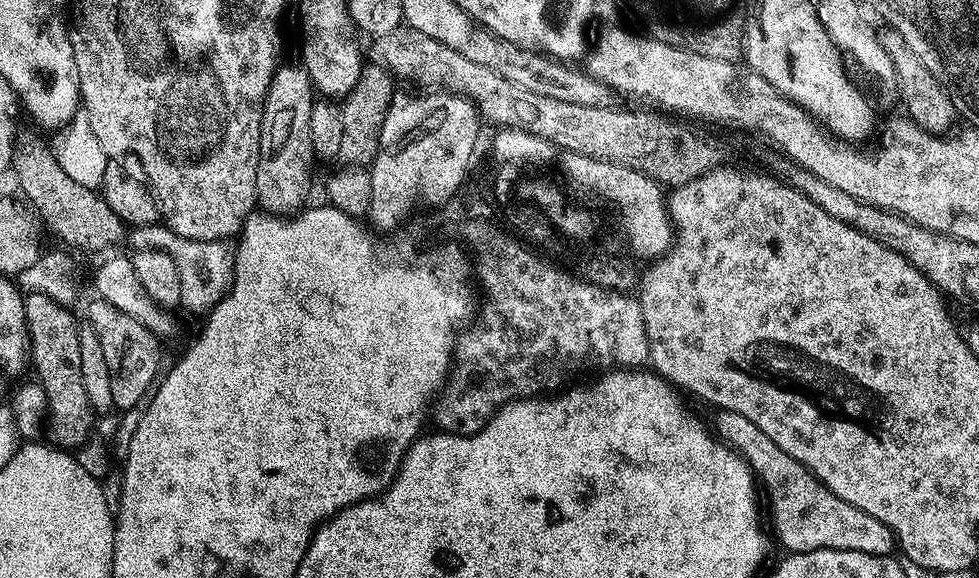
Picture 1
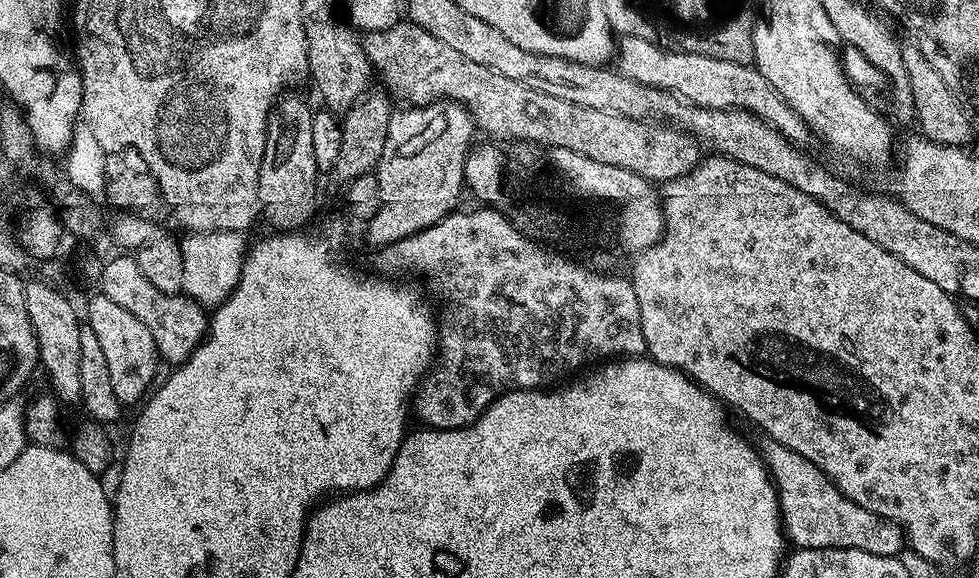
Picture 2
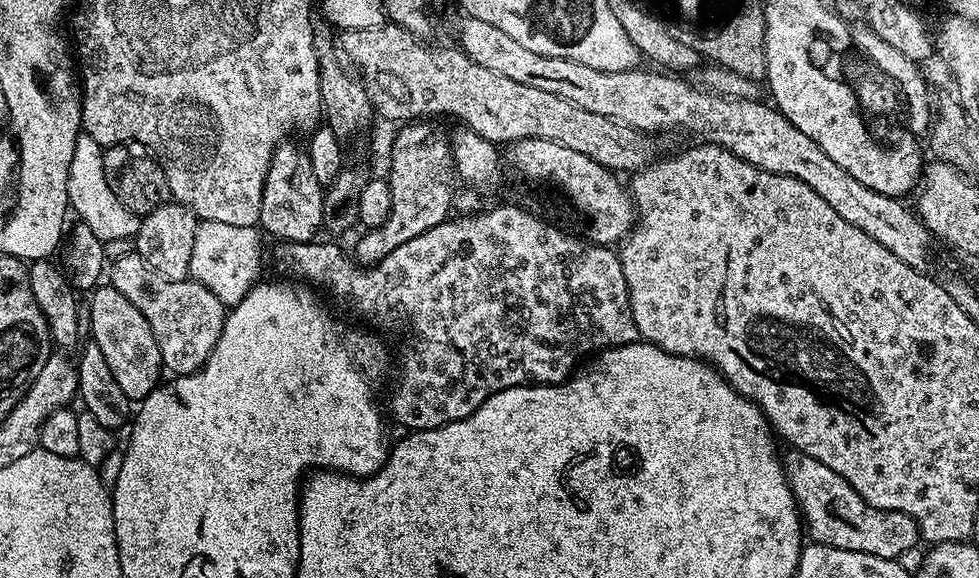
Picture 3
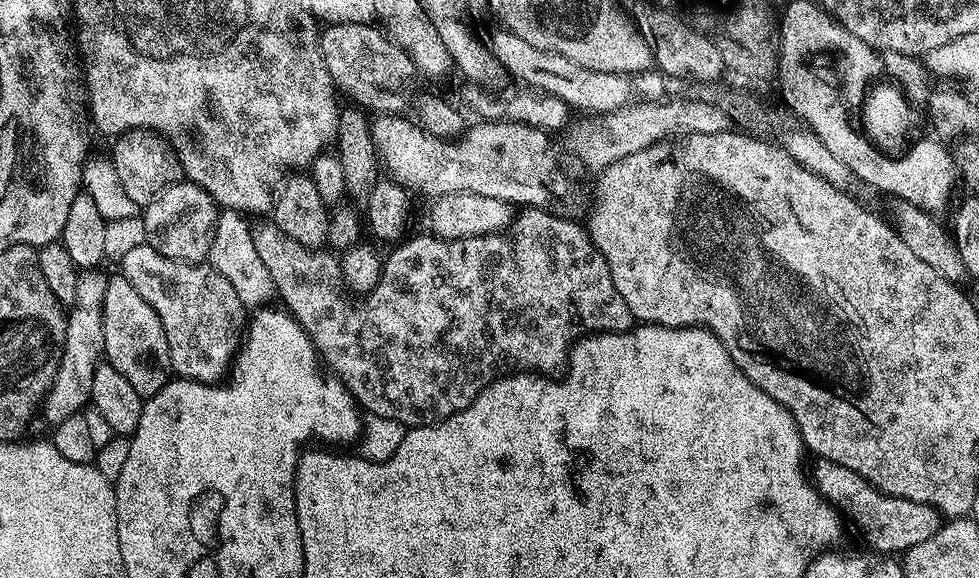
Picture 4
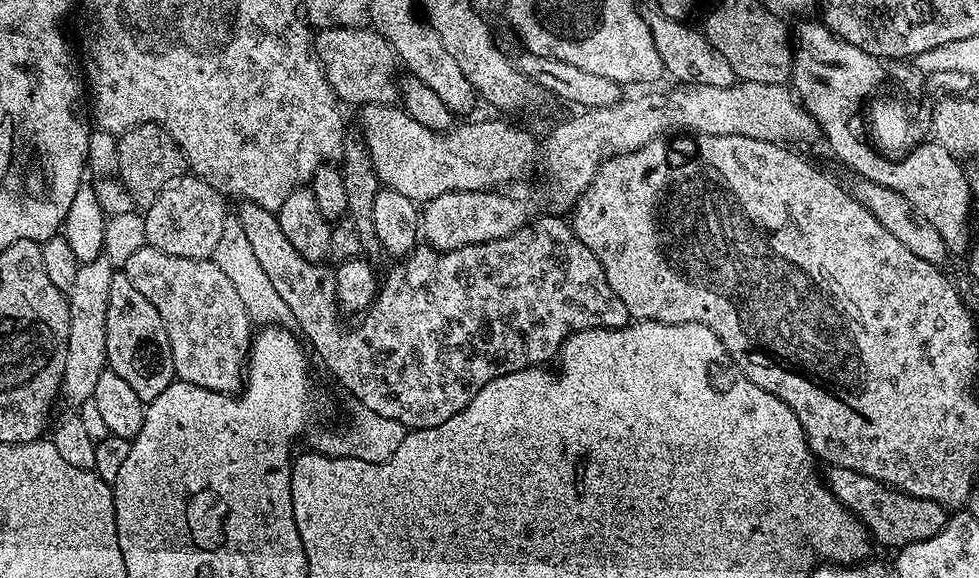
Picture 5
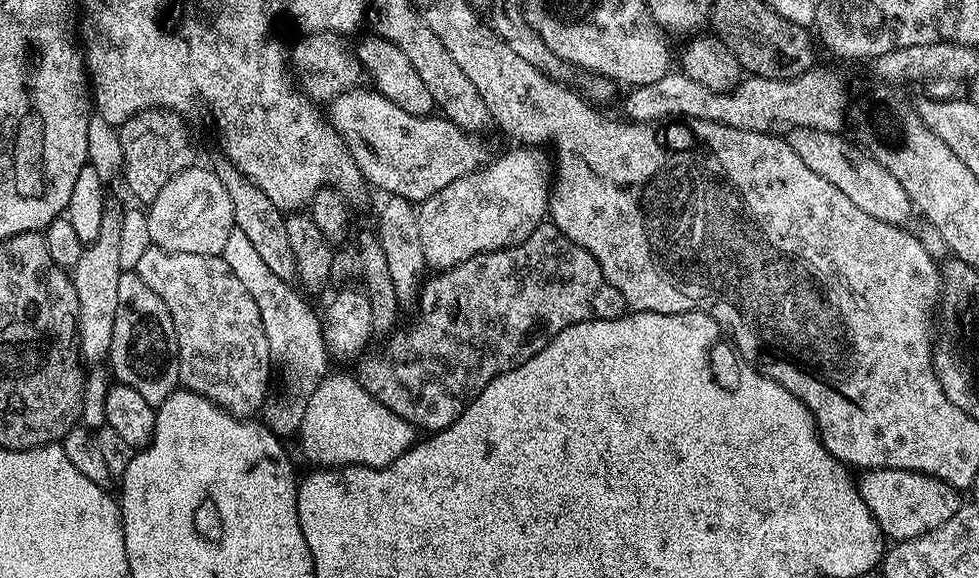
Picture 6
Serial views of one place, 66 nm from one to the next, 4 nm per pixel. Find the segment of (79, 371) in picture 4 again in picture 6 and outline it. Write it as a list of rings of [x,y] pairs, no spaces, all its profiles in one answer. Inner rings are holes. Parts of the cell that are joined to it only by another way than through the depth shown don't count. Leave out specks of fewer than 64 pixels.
[[[105,207],[97,240],[85,247],[82,258],[78,258],[78,266],[70,269],[72,285],[78,294],[76,315],[78,356],[88,366],[100,366],[108,360],[110,342],[114,338],[114,310],[118,310],[118,278],[121,273],[118,262],[121,213],[120,208]]]

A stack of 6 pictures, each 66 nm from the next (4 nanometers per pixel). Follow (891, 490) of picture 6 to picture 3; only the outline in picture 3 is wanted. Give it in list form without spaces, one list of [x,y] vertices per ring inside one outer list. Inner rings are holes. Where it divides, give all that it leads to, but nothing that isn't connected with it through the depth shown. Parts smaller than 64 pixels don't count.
[[[788,450],[788,453],[783,453],[782,463],[809,541],[834,546],[838,550],[874,554],[887,560],[900,560],[903,552],[921,543],[920,527],[910,514],[887,512],[870,506],[870,502],[863,500],[854,486],[842,478],[842,474],[834,474],[830,466],[822,466],[818,458]]]

